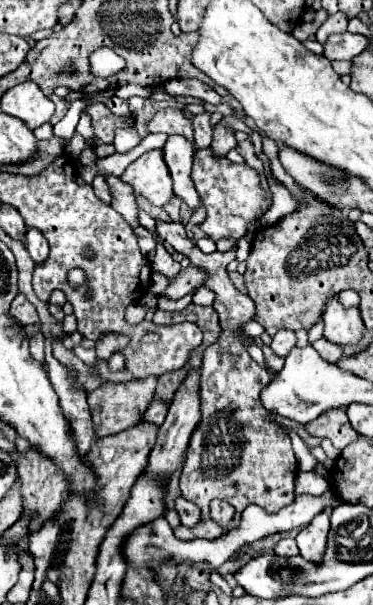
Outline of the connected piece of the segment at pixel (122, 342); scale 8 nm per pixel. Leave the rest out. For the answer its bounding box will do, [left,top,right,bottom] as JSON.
[95,334,129,358]

